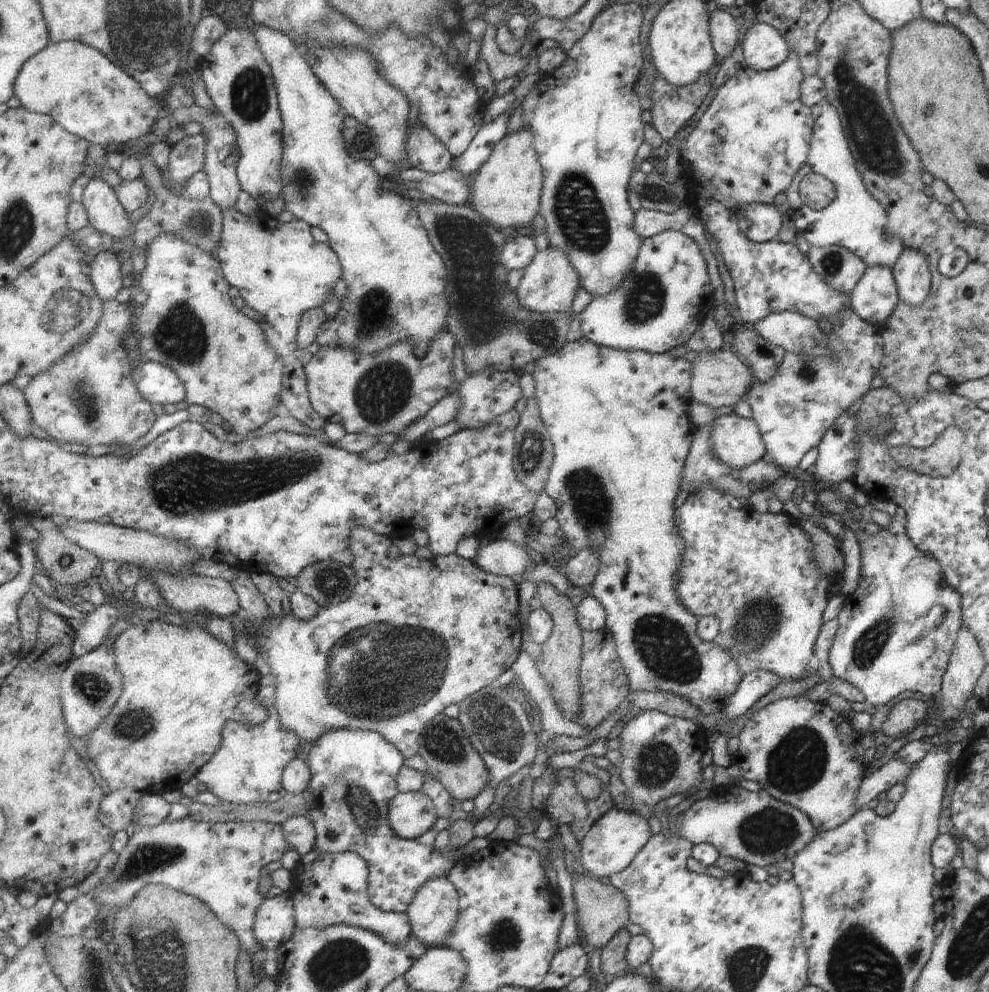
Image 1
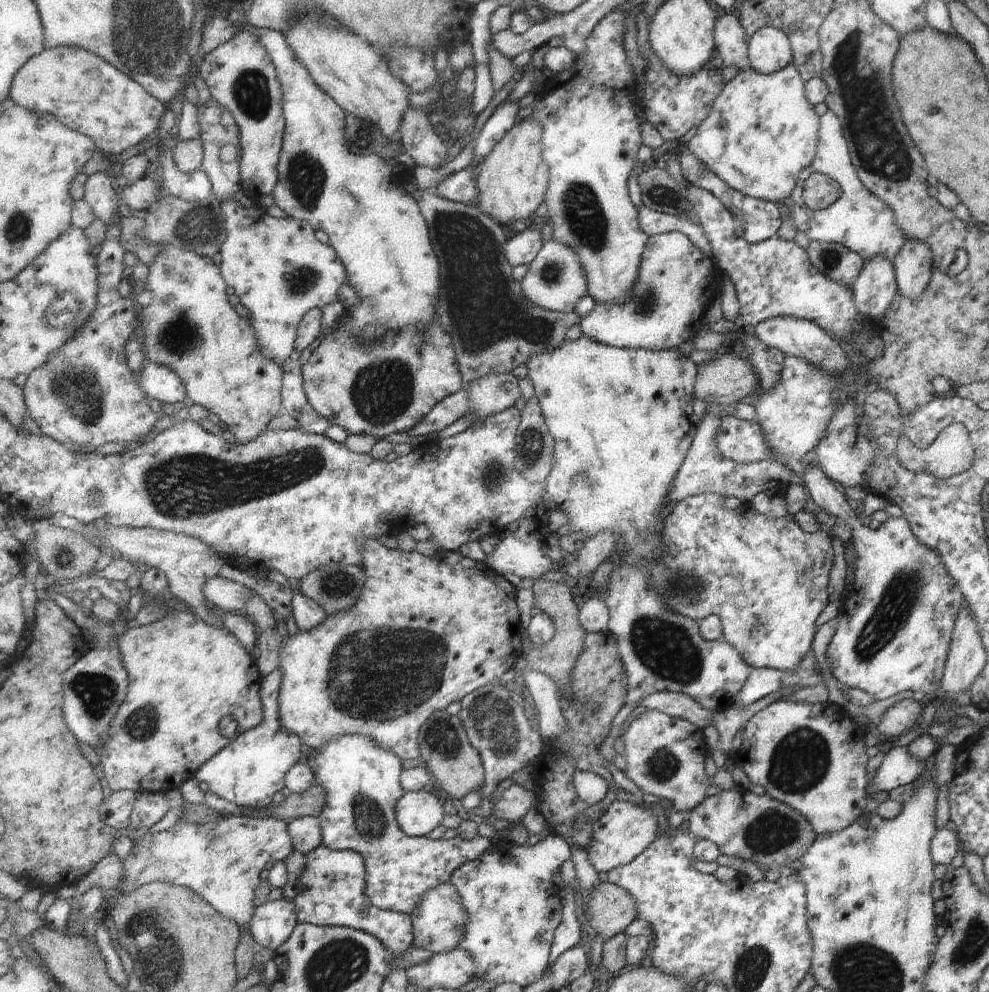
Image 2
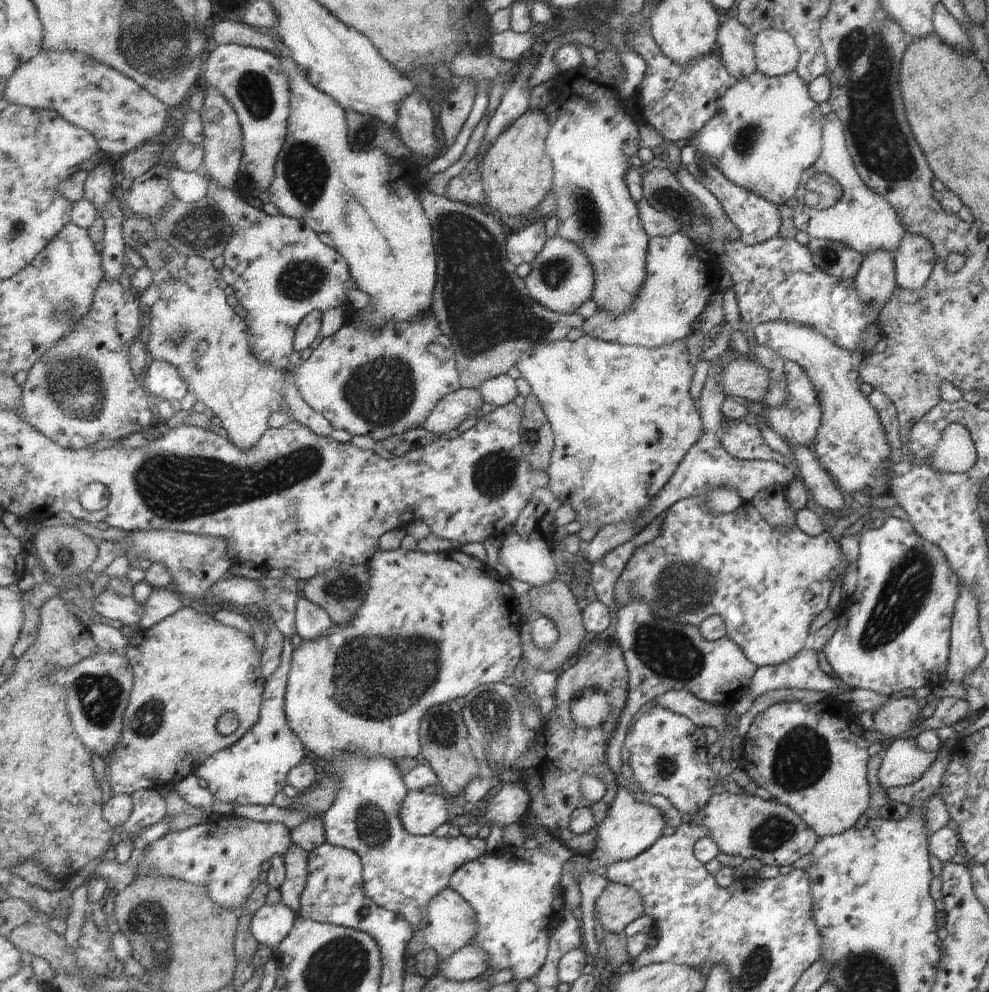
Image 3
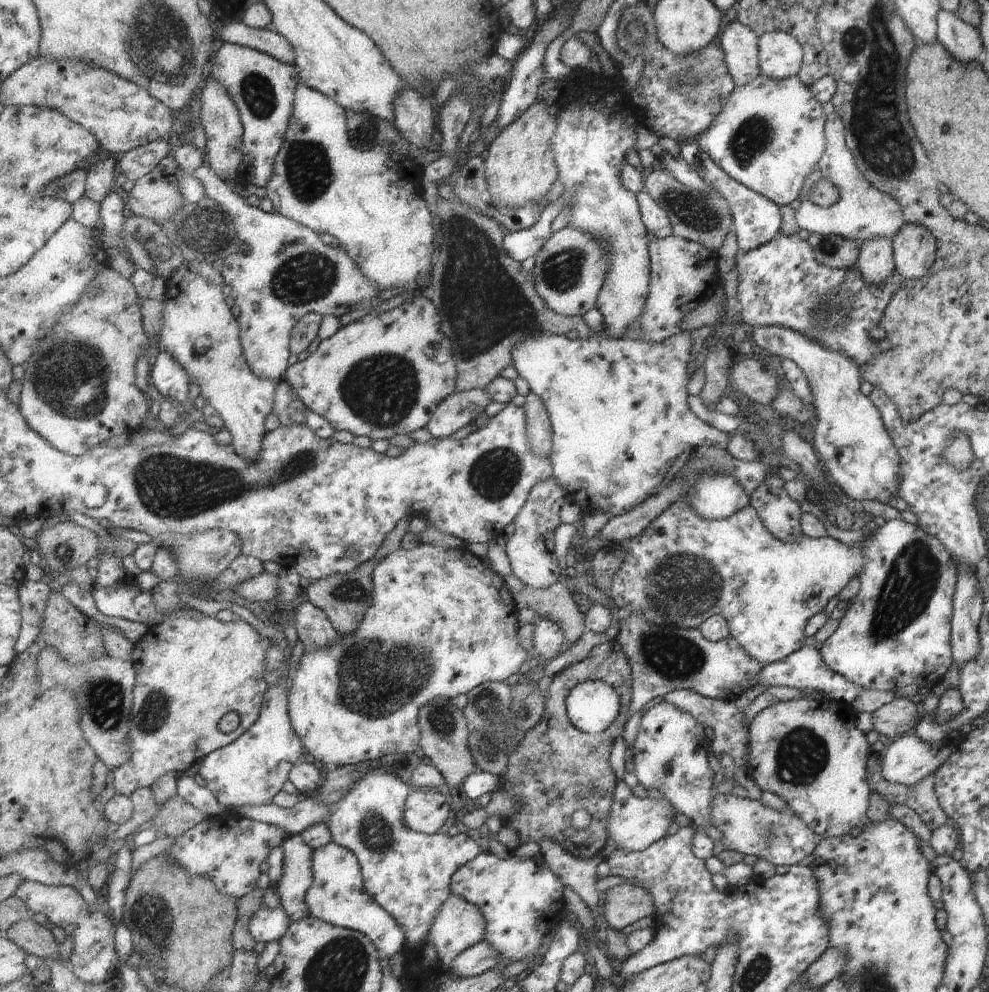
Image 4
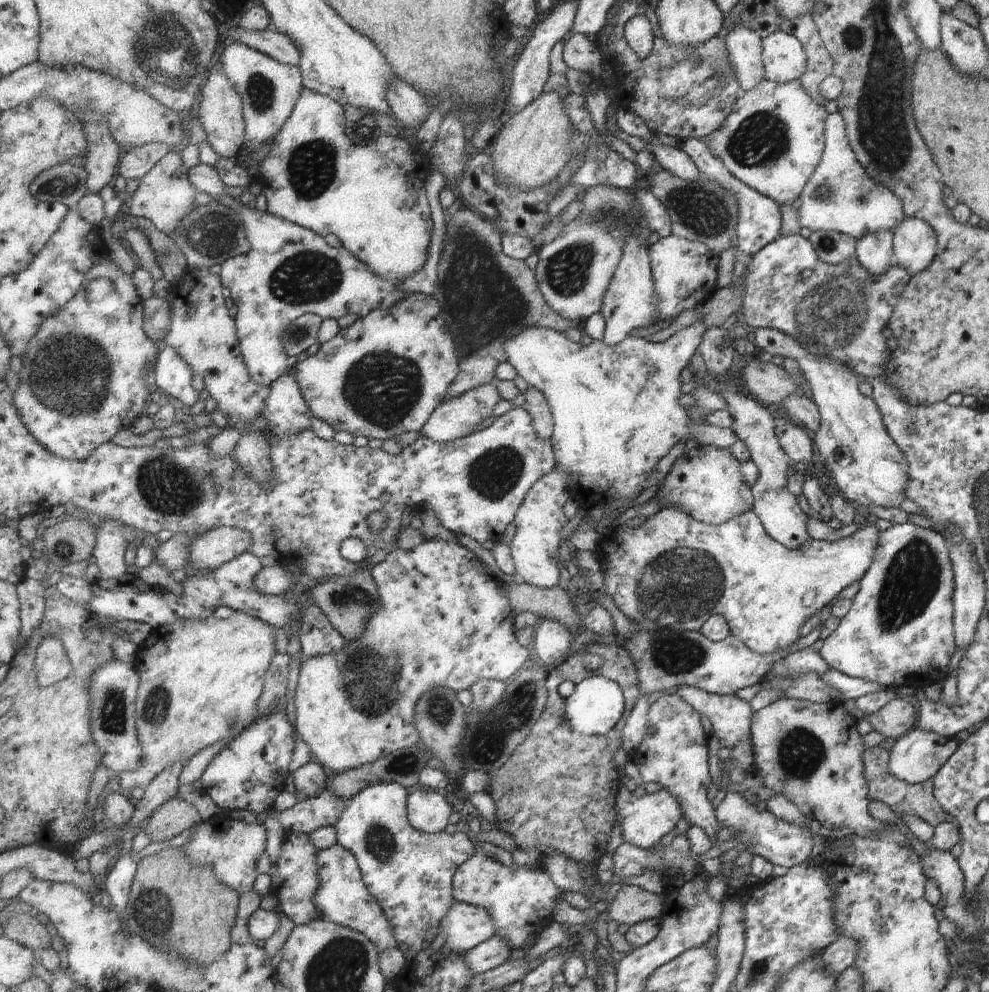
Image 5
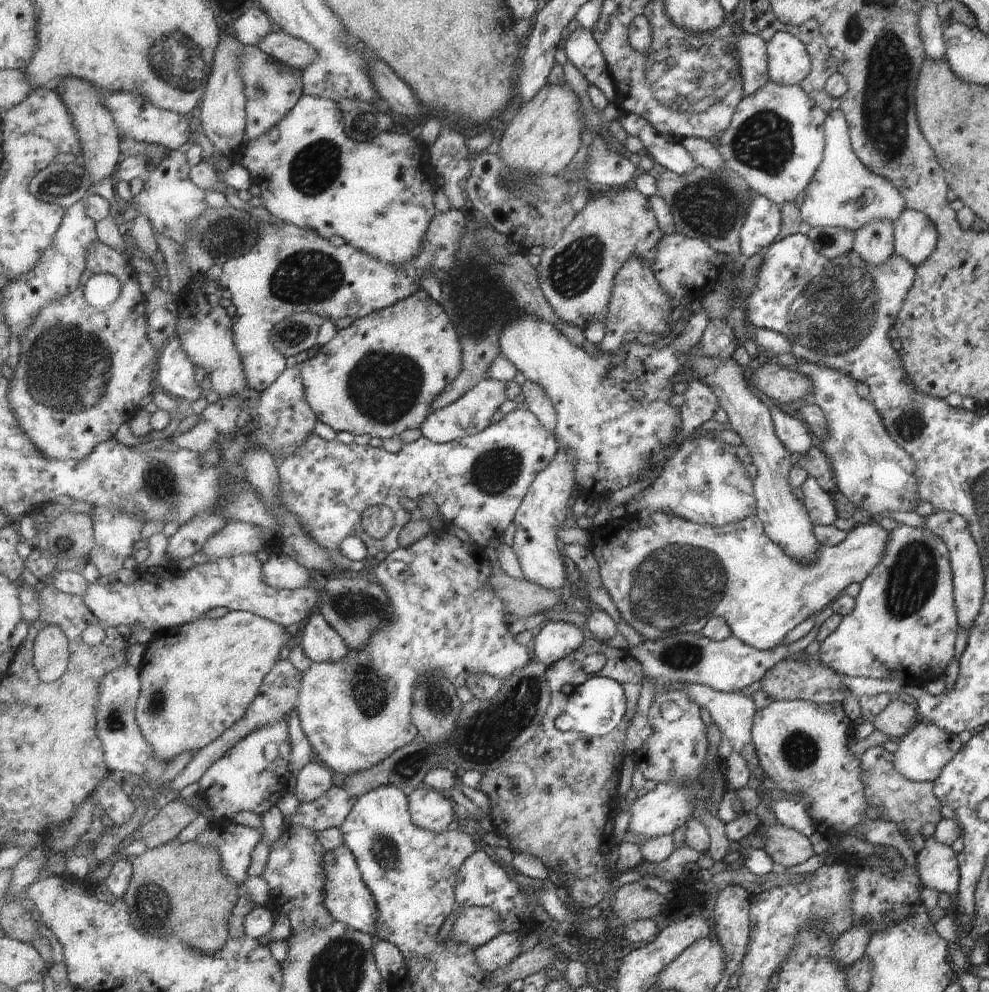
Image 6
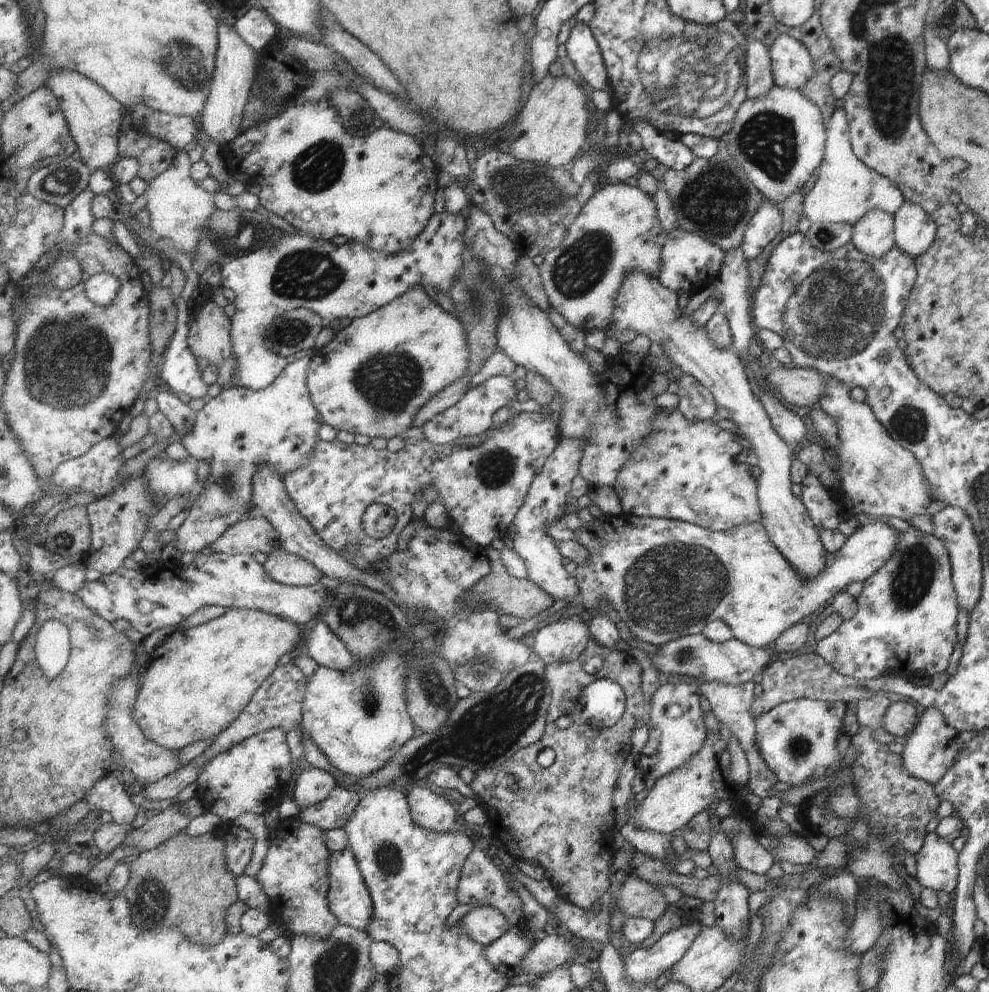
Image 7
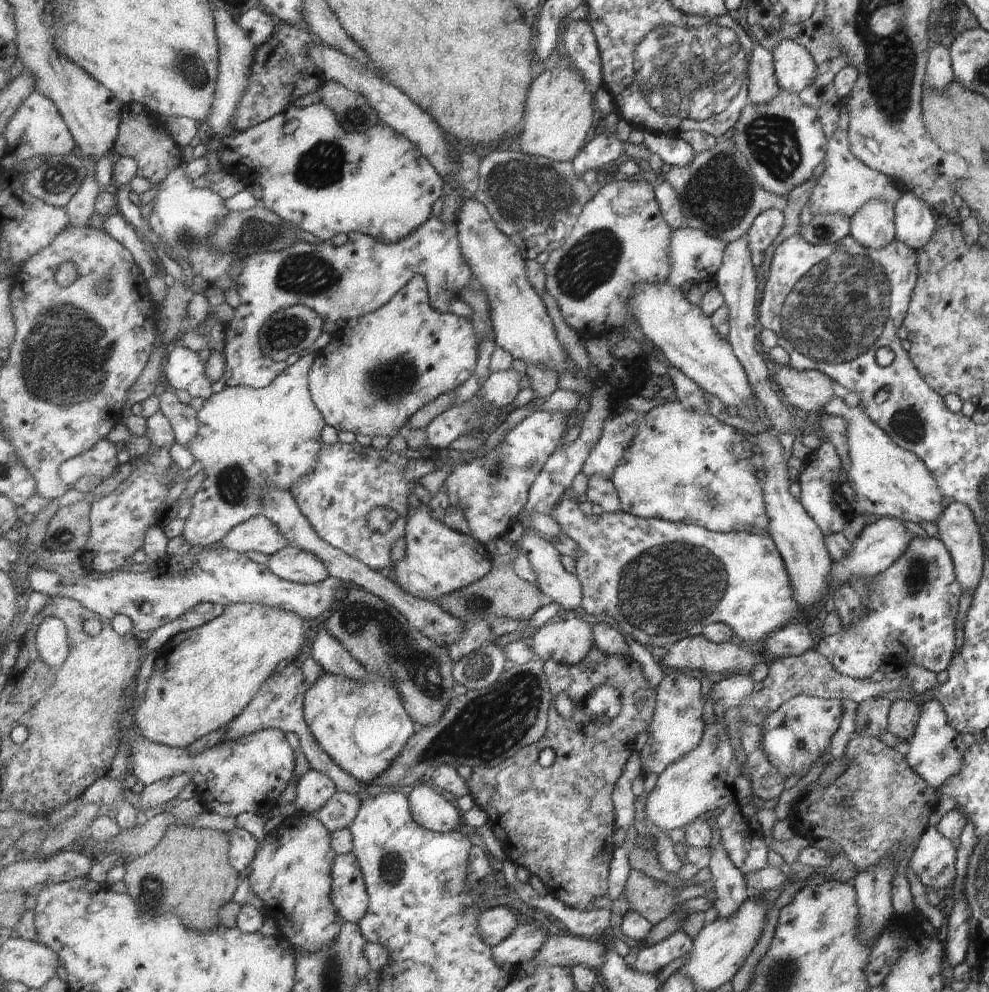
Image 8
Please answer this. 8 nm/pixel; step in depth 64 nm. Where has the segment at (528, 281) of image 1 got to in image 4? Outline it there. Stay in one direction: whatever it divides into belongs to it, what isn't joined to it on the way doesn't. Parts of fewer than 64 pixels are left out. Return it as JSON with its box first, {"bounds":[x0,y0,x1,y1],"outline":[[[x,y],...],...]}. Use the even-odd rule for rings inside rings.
{"bounds":[531,226,610,317],"outline":[[[567,226],[553,234],[537,254],[531,274],[536,292],[554,312],[565,317],[583,317],[597,307],[607,271],[610,271],[610,257],[602,252],[602,241],[595,241],[594,237]]]}

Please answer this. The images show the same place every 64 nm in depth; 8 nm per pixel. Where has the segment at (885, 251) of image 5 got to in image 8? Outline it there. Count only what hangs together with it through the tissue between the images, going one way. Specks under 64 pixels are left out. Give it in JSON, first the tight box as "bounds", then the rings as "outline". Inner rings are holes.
{"bounds":[848,200,894,250],"outline":[[[869,200],[848,220],[849,236],[865,249],[880,250],[894,240],[894,213],[890,205]]]}

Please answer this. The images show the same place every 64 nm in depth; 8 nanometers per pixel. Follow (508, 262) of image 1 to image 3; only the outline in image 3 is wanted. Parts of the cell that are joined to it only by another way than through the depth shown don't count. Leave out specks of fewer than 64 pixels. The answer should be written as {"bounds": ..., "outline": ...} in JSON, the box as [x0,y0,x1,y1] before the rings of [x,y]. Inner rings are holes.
{"bounds":[505,213,550,265],"outline":[[[550,213],[529,227],[518,231],[514,235],[508,236],[505,242],[506,250],[508,257],[515,265],[523,263],[532,264],[535,258],[543,251],[545,244],[549,240],[547,234],[545,234],[544,226],[544,220],[549,215]]]}

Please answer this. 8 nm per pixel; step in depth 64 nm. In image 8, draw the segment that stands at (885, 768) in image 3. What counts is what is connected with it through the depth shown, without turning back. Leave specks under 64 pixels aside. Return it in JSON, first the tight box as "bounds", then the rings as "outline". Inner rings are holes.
{"bounds":[904,699,966,792],"outline":[[[932,699],[923,702],[914,732],[905,742],[909,746],[904,755],[908,768],[935,792],[938,792],[938,788],[947,778],[958,773],[962,756],[966,752],[961,734],[948,725],[943,710]]]}

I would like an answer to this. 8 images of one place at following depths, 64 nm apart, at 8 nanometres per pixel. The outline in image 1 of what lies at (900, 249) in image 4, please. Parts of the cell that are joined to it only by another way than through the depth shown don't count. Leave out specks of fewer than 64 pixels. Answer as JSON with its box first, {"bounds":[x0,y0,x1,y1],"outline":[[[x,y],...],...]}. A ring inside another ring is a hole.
{"bounds":[890,248,930,306],"outline":[[[903,248],[890,271],[898,300],[909,306],[920,306],[929,295],[930,273],[924,255],[913,248]]]}

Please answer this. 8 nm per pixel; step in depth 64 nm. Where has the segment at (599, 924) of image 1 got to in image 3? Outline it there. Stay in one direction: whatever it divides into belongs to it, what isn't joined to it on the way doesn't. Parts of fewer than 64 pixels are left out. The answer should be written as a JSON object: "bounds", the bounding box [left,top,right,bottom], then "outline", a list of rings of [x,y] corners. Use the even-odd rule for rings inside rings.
{"bounds":[595,883,646,933],"outline":[[[609,883],[595,902],[596,918],[607,933],[623,930],[646,914],[645,901],[629,886]]]}

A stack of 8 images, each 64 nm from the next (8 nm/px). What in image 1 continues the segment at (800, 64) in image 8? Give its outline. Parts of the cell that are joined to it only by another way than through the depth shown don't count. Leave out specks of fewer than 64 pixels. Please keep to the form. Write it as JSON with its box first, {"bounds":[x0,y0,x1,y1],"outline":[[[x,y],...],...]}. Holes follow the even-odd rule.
{"bounds":[741,22,787,71],"outline":[[[754,22],[741,40],[742,65],[755,71],[776,68],[787,57],[786,41],[770,26]]]}

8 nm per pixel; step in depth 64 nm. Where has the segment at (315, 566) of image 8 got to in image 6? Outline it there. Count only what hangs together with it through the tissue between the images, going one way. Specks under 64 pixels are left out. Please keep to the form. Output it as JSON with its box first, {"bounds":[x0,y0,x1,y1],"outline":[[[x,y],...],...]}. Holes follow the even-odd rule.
{"bounds":[262,549,311,590],"outline":[[[280,549],[274,552],[274,554],[270,554],[267,562],[262,564],[263,570],[263,580],[267,582],[271,586],[271,588],[277,588],[278,590],[297,590],[299,588],[305,588],[309,586],[310,572],[311,569],[307,568],[307,566],[301,566],[297,559],[291,558],[291,556],[283,553]]]}

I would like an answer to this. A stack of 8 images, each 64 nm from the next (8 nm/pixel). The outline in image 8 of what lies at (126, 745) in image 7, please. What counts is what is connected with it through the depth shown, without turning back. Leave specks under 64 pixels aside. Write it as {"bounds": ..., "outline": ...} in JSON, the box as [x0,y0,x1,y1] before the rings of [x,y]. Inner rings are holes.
{"bounds":[121,714,295,819],"outline":[[[123,714],[121,718],[122,736],[128,740],[128,762],[133,774],[145,786],[153,785],[161,780],[172,778],[185,774],[191,776],[193,782],[197,785],[196,794],[204,804],[205,809],[210,813],[219,813],[223,817],[234,817],[237,819],[243,814],[253,812],[257,815],[266,817],[273,810],[279,796],[289,788],[289,784],[295,778],[295,752],[291,748],[286,738],[286,733],[280,729],[266,729],[253,735],[245,736],[240,740],[227,741],[206,749],[201,754],[191,756],[187,749],[172,748],[166,745],[153,743],[144,738],[139,729],[128,714]]]}

